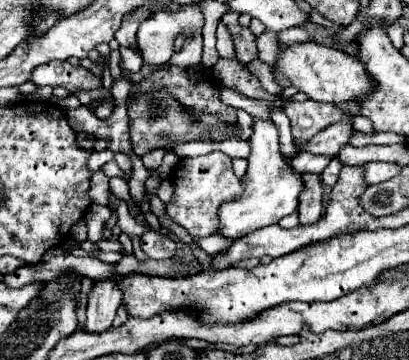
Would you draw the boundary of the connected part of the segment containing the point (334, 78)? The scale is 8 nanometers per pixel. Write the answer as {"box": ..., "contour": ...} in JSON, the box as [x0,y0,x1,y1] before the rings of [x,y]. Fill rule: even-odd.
{"box":[274,41,372,103],"contour":[[[304,41],[282,47],[276,57],[274,71],[286,75],[288,81],[298,91],[306,93],[314,101],[328,101],[328,103],[356,101],[372,89],[372,81],[368,79],[364,65],[356,57],[350,57],[348,53],[320,45],[316,41]]]}

